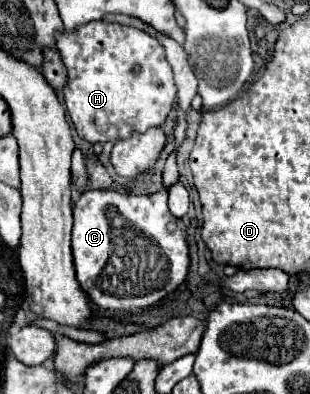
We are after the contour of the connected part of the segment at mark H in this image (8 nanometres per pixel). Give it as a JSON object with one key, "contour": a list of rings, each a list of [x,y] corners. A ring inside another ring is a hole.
{"contour":[[[92,21],[74,32],[55,33],[68,82],[62,90],[78,136],[90,144],[116,142],[132,132],[160,126],[176,102],[172,68],[156,38],[132,26]]]}

